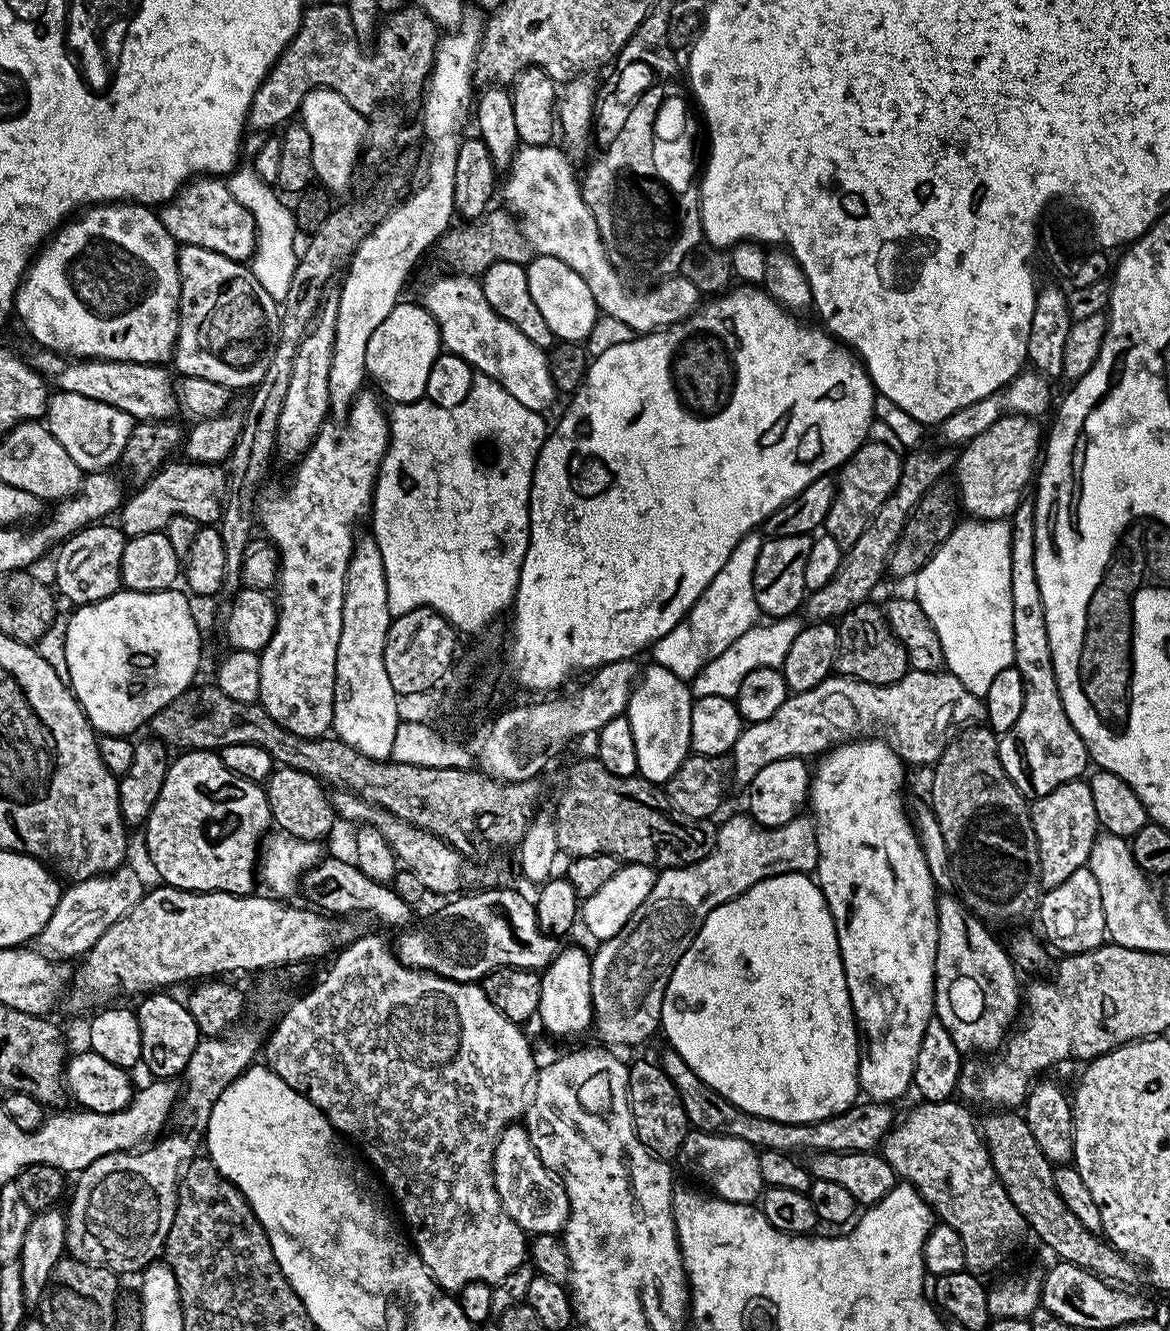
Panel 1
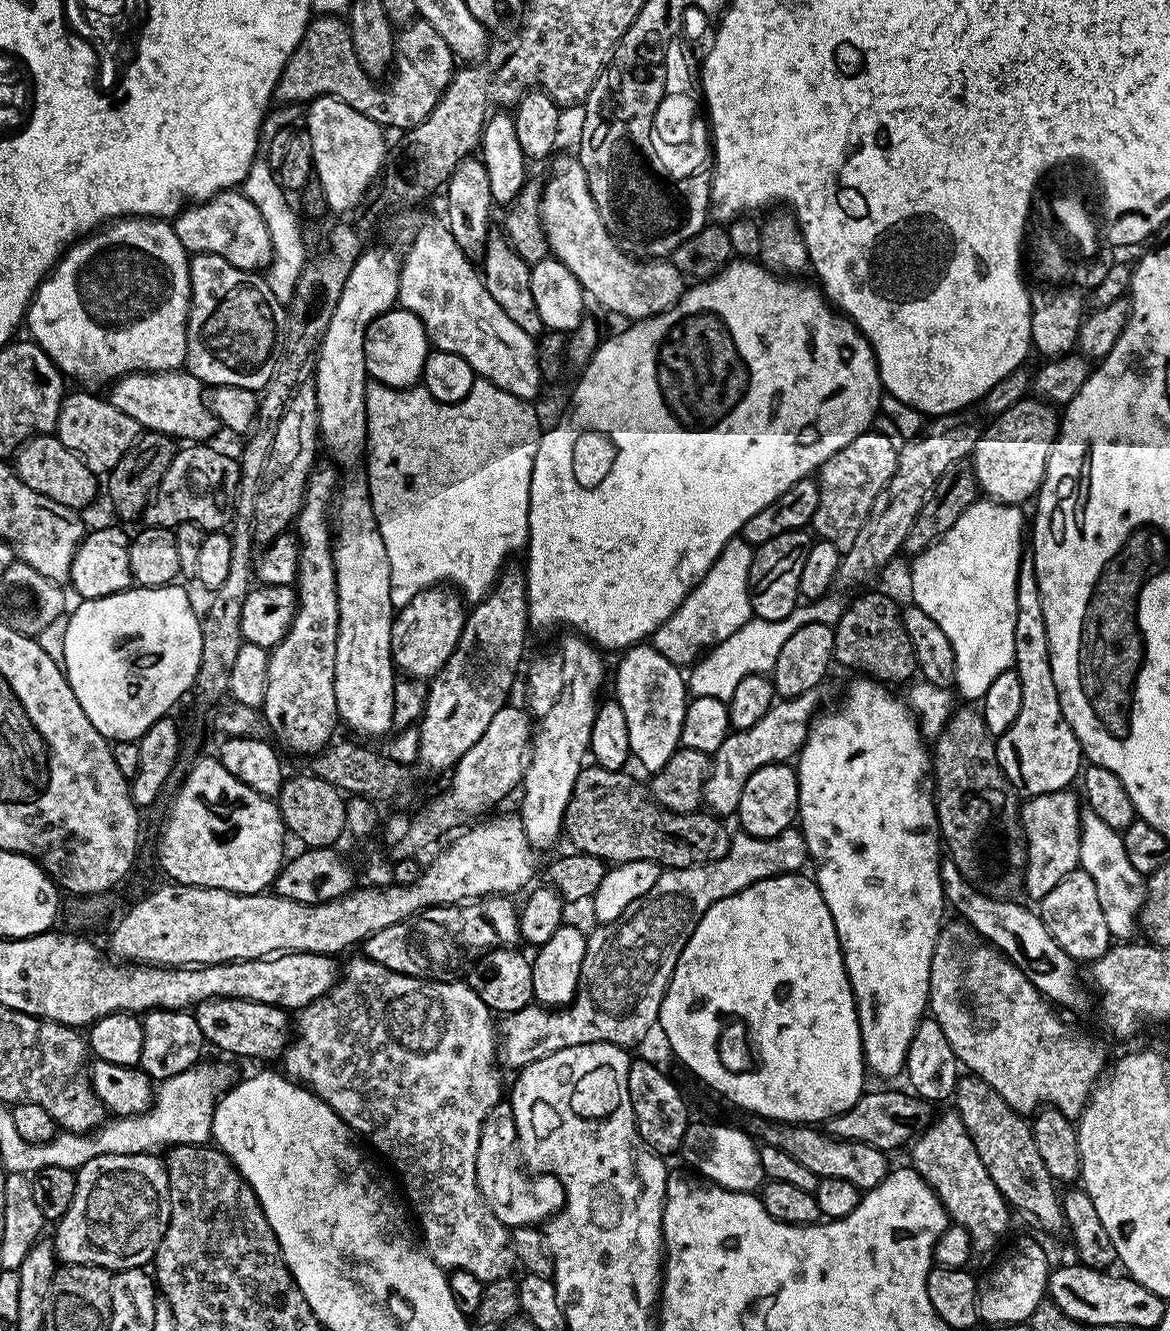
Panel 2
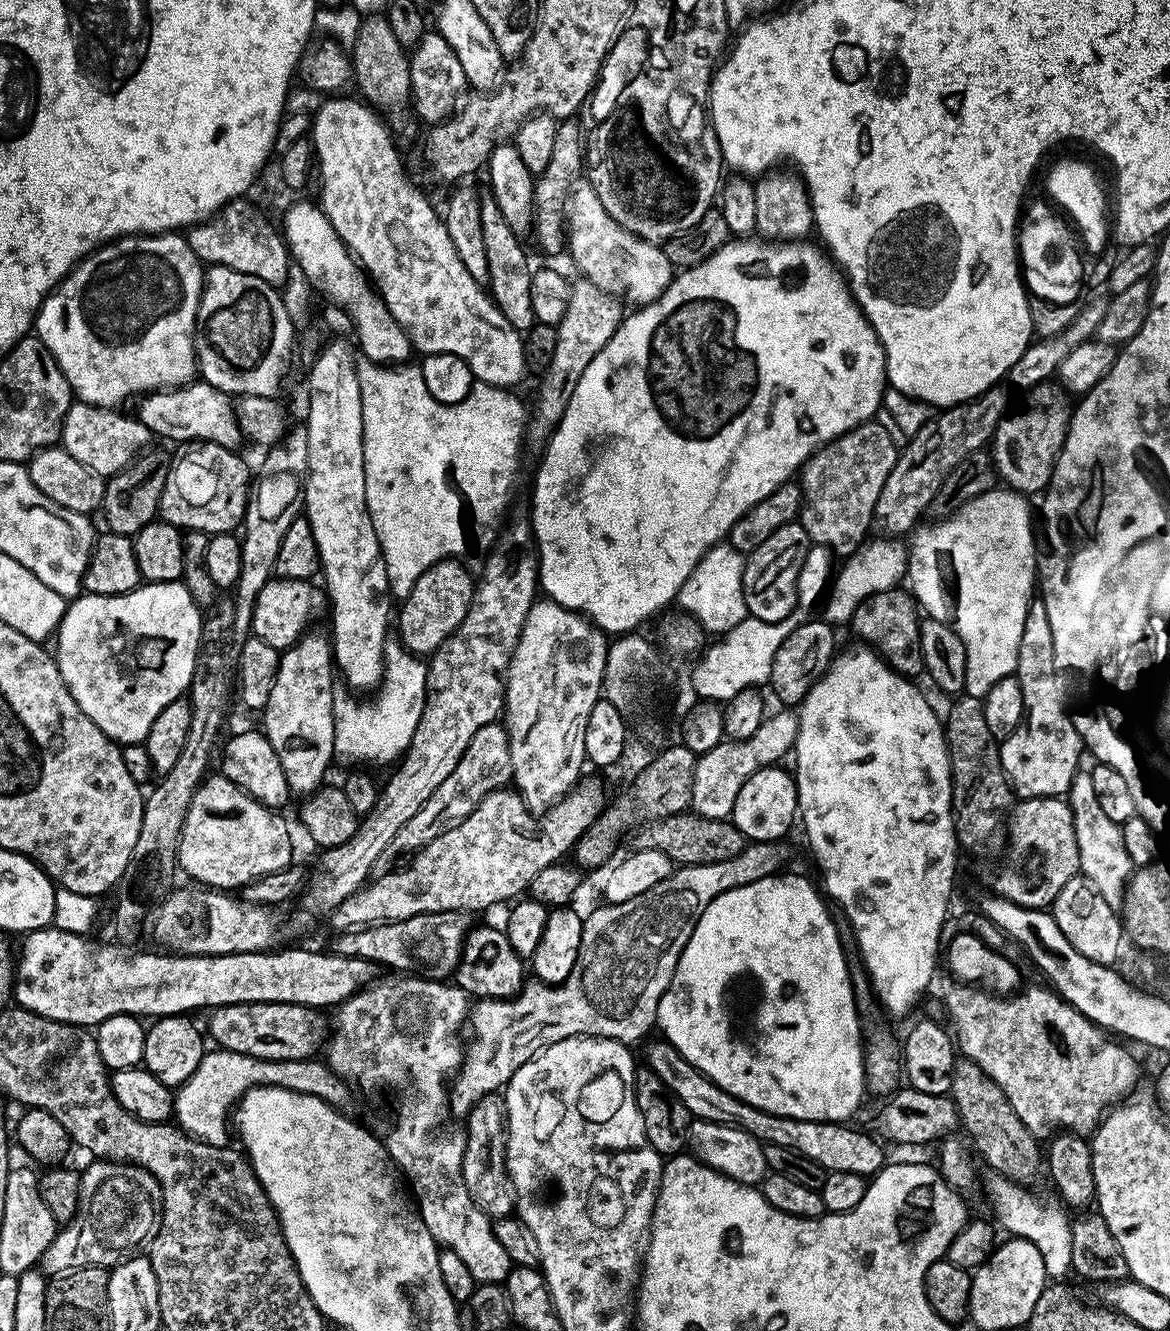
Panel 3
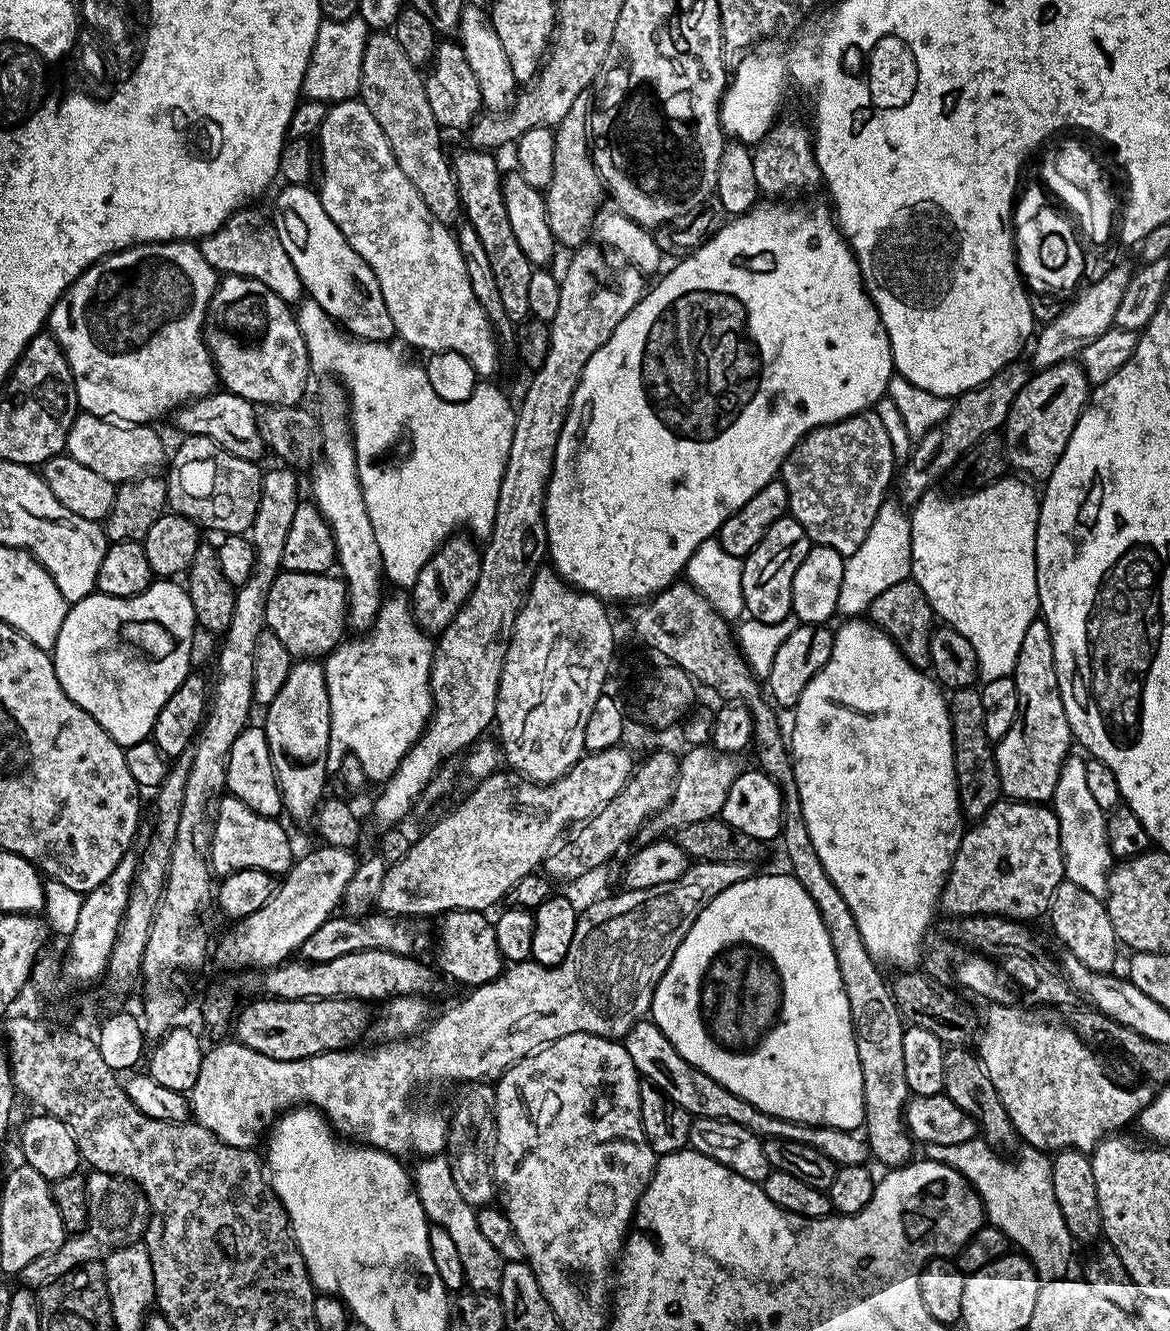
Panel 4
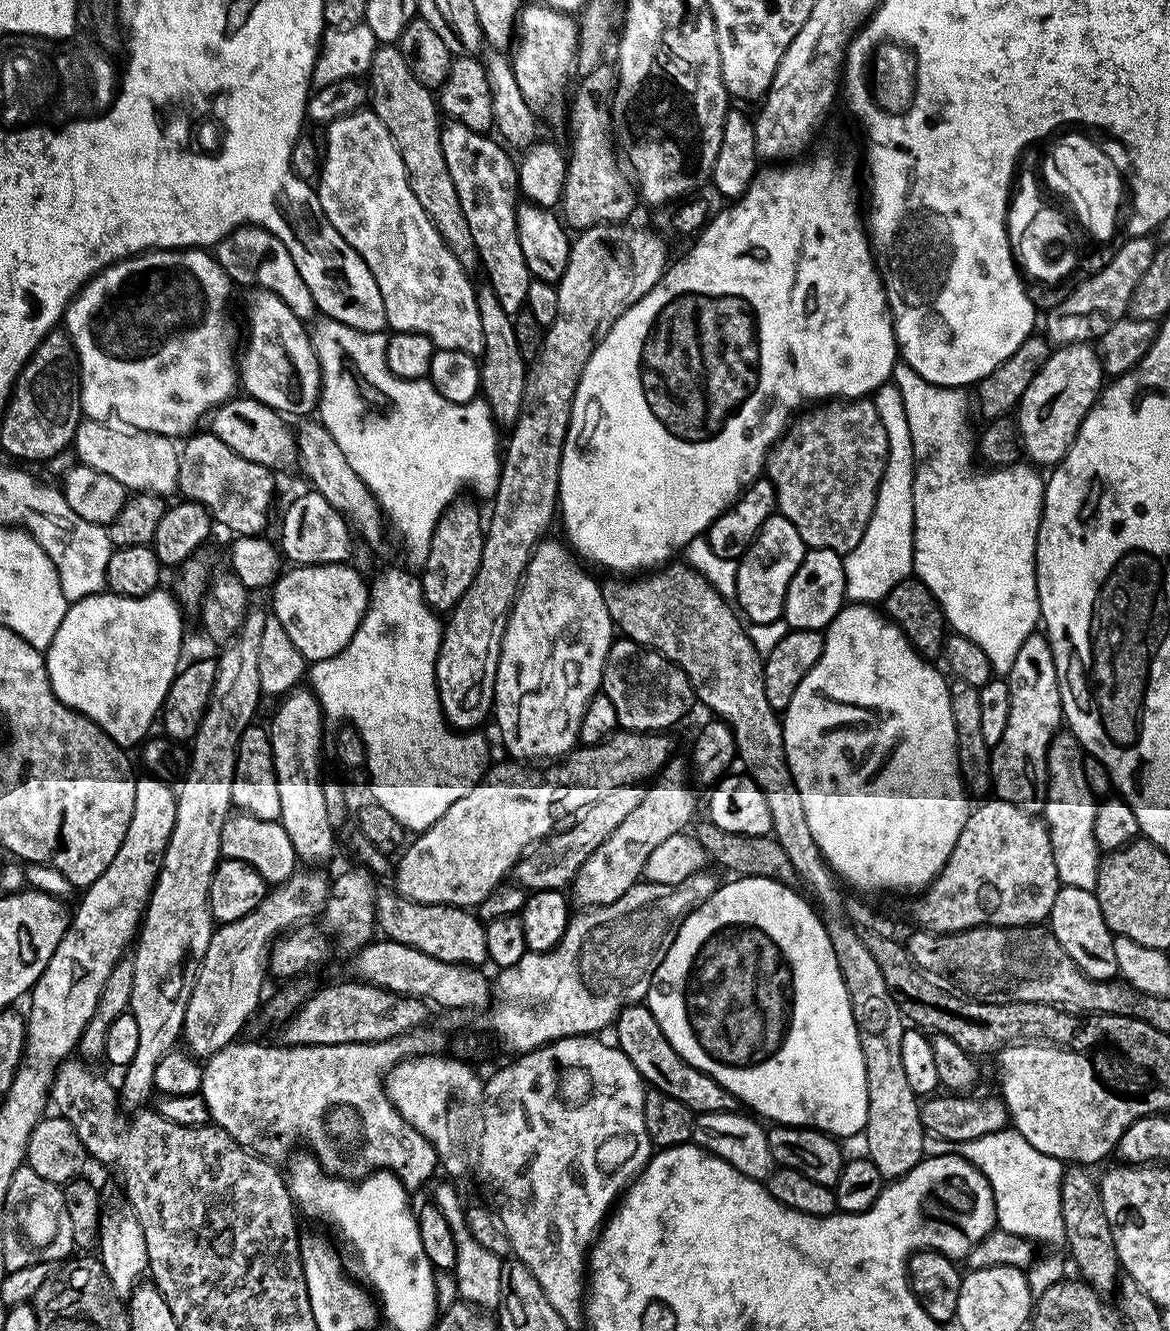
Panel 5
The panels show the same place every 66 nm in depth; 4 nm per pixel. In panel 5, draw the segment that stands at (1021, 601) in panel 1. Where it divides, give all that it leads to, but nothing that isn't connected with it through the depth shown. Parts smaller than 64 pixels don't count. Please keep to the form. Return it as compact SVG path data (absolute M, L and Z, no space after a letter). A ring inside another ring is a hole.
M1033 634L1022 642L1006 679L1010 690L1010 718L1006 722L1006 731L1002 733L1002 742L992 748L992 792L995 799L1010 802L1023 812L1040 814L1044 810L1044 799L1048 796L1048 747L1062 728L1060 683L1047 635Z

